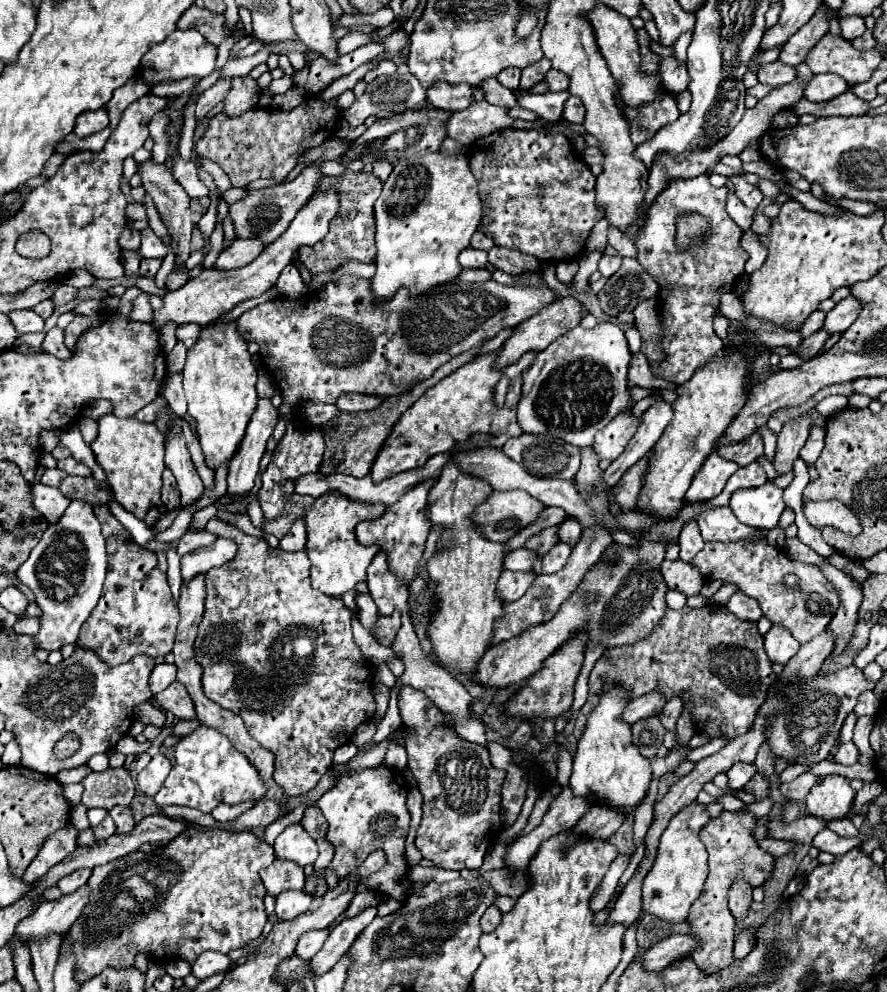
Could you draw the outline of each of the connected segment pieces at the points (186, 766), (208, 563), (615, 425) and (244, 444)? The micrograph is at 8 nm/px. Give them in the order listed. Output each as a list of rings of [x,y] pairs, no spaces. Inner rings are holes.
[[[201,724],[199,730],[183,736],[173,748],[161,746],[161,754],[165,752],[171,752],[175,756],[175,766],[161,790],[155,794],[155,802],[159,808],[175,804],[197,808],[201,812],[211,812],[219,804],[241,804],[247,800],[259,800],[267,794],[267,786],[261,782],[247,756],[237,752],[233,744],[213,728],[205,728]]]
[[[217,538],[211,546],[197,548],[181,558],[181,574],[183,580],[191,580],[193,576],[207,572],[211,568],[219,568],[225,562],[233,560],[237,554],[237,542],[231,538]]]
[[[625,410],[617,414],[601,432],[597,432],[593,450],[603,458],[603,460],[615,460],[623,450],[625,444],[635,436],[639,428],[639,422],[635,422],[631,410]]]
[[[259,398],[257,410],[251,416],[247,426],[245,438],[239,444],[239,450],[229,462],[229,476],[227,476],[227,494],[237,496],[241,500],[255,484],[259,462],[265,452],[265,444],[273,434],[273,428],[279,420],[277,408],[271,404],[271,398]]]

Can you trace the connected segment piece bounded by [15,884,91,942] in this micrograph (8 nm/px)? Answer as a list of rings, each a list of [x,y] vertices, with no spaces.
[[[85,884],[77,888],[73,894],[61,896],[59,900],[41,902],[33,916],[21,920],[21,924],[15,930],[17,936],[29,942],[31,938],[41,938],[49,932],[65,934],[71,928],[71,924],[81,916],[85,904],[89,902],[89,894],[91,888]]]

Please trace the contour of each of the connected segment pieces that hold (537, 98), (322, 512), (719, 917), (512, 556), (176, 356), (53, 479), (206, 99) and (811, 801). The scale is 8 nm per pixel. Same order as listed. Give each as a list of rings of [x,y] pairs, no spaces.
[[[519,90],[515,92],[517,102],[521,104],[521,108],[533,110],[539,118],[549,120],[549,122],[557,122],[563,118],[563,106],[567,102],[567,98],[571,96],[571,92],[547,92],[547,94],[519,94]]]
[[[327,492],[313,502],[305,520],[307,520],[307,552],[311,560],[311,584],[315,590],[327,596],[341,596],[343,592],[353,590],[357,582],[365,580],[365,570],[381,548],[359,544],[355,538],[355,526],[361,520],[381,516],[385,508],[387,508],[385,504],[353,502],[337,492]]]
[[[723,812],[719,818],[711,820],[701,830],[701,840],[709,852],[709,876],[703,886],[701,896],[693,902],[689,910],[691,934],[701,940],[701,948],[693,952],[693,960],[705,974],[717,974],[733,962],[733,926],[735,918],[727,906],[729,884],[737,876],[745,876],[751,886],[761,886],[771,878],[773,856],[761,852],[757,840],[751,836],[751,828],[757,824],[757,818],[751,812]]]
[[[517,548],[517,550],[509,552],[509,554],[505,556],[503,566],[505,566],[507,570],[513,570],[513,560],[515,560],[515,566],[517,566],[519,570],[531,570],[533,564],[535,564],[533,552],[525,552],[525,548]]]
[[[177,342],[177,346],[167,354],[167,370],[177,374],[183,370],[183,364],[185,364],[185,354],[187,354],[187,348],[185,344]]]
[[[59,468],[46,469],[41,477],[41,483],[45,486],[59,487],[59,482],[65,478],[67,474]]]
[[[217,80],[215,86],[207,88],[207,90],[201,94],[201,98],[199,98],[199,102],[197,102],[197,122],[203,120],[203,118],[207,118],[209,112],[215,108],[215,104],[219,104],[219,102],[227,96],[229,84],[231,84],[231,80]]]
[[[823,776],[807,794],[805,806],[811,816],[825,822],[847,818],[855,800],[855,790],[843,776]]]

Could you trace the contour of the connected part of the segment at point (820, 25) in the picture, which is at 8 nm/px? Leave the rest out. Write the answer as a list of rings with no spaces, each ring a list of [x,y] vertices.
[[[827,8],[825,12],[817,12],[801,30],[797,30],[791,36],[791,40],[785,42],[779,60],[789,66],[801,64],[807,52],[813,48],[813,44],[817,44],[817,40],[829,32],[829,20],[831,20],[829,14],[831,14],[831,8]]]

